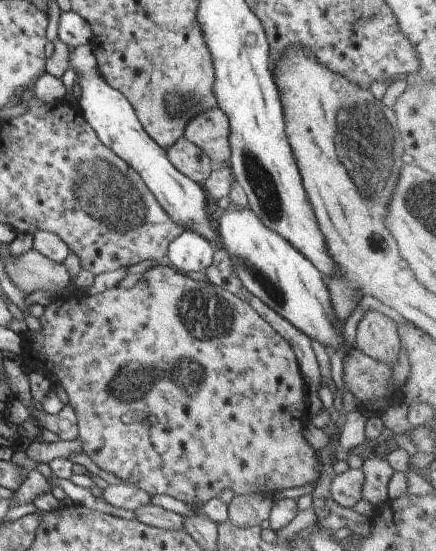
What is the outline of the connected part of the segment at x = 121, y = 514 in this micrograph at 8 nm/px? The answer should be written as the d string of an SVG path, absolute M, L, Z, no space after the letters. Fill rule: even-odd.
M43 470L43 473L52 487L59 486L76 506L84 506L85 508L97 510L101 513L110 514L126 520L136 519L132 511L111 505L101 497L93 497L89 489L73 484L69 479L51 476L45 470Z

